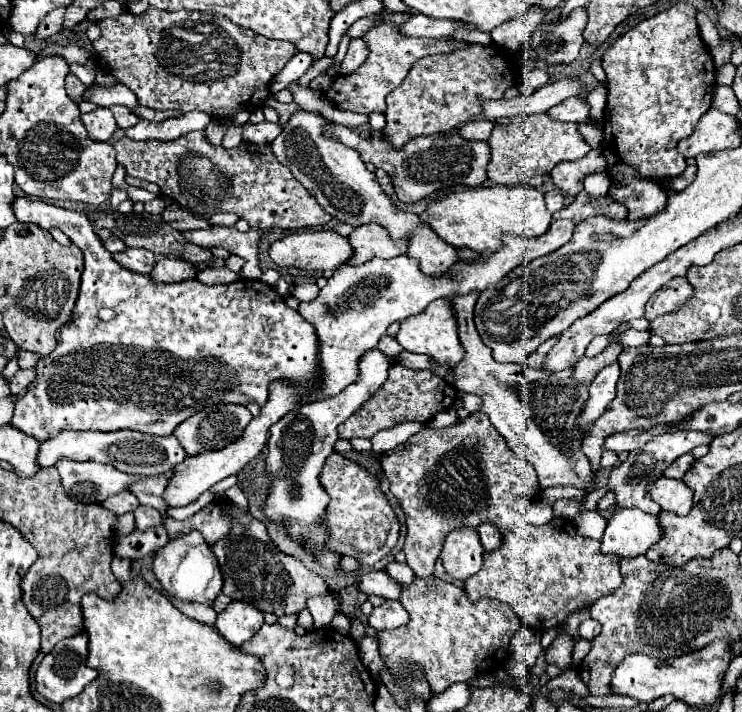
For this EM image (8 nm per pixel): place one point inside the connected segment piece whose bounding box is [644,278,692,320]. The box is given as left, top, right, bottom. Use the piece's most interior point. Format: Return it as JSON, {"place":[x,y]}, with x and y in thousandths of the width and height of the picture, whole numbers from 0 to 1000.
{"place":[906,414]}

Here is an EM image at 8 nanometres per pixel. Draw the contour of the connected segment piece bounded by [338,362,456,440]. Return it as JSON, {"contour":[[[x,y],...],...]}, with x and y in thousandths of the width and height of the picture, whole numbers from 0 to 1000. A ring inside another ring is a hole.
{"contour":[[[531,508],[526,514],[523,534],[515,545],[488,567],[482,581],[477,579],[464,596],[456,598],[456,612],[464,618],[474,615],[501,615],[507,607],[520,604],[536,593],[577,593],[590,579],[604,576],[615,562],[615,545],[604,539],[598,531],[588,528],[580,520],[553,520],[542,511]]]}

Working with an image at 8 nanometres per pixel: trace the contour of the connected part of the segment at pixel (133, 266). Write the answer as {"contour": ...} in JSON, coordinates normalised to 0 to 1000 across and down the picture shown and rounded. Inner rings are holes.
{"contour":[[[173,348],[167,354],[159,354],[159,357],[151,357],[151,362],[178,379],[178,382],[186,382],[186,385],[202,385],[208,371],[210,371],[210,360],[194,348]]]}

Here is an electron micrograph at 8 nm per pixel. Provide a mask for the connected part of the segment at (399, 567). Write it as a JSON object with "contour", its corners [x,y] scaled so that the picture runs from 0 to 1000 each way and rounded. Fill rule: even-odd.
{"contour":[[[526,789],[523,795],[520,795],[520,803],[526,806],[526,809],[531,809],[531,812],[536,812],[536,817],[539,820],[553,820],[555,817],[555,801],[553,801],[553,795],[550,792],[536,792],[536,789]]]}

